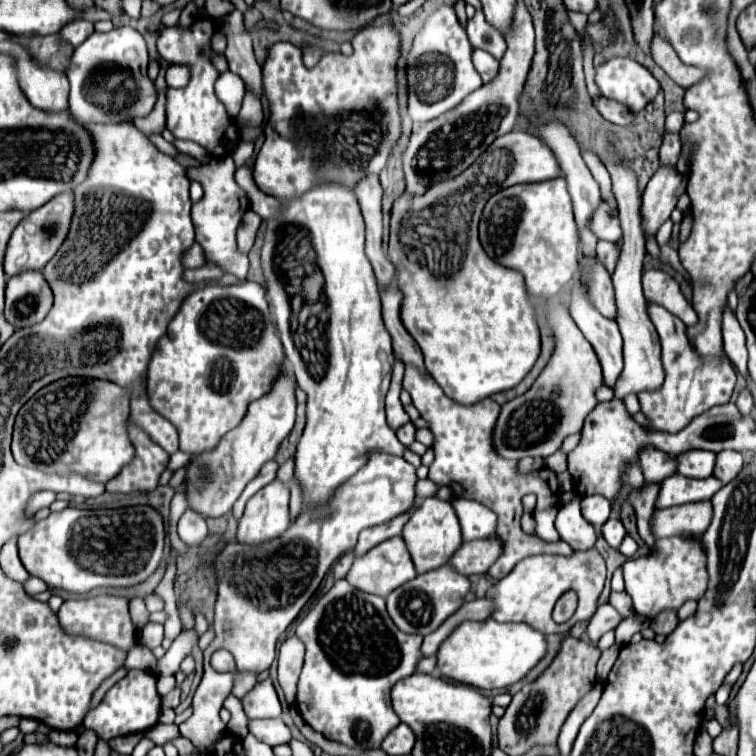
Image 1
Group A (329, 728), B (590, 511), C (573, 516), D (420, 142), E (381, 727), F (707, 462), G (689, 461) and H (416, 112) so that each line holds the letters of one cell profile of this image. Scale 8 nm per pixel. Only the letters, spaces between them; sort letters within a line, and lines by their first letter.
A E
B
C
D
F G
H

